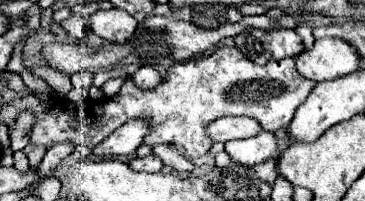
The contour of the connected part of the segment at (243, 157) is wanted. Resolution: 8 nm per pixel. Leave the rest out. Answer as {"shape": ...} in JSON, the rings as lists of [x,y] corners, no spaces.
{"shape":[[[258,132],[258,136],[248,138],[248,140],[234,140],[224,144],[224,150],[228,152],[228,156],[238,162],[238,164],[246,164],[246,166],[256,166],[268,160],[274,160],[278,164],[280,160],[280,150],[278,150],[278,142],[276,142],[276,134],[274,132]]]}

